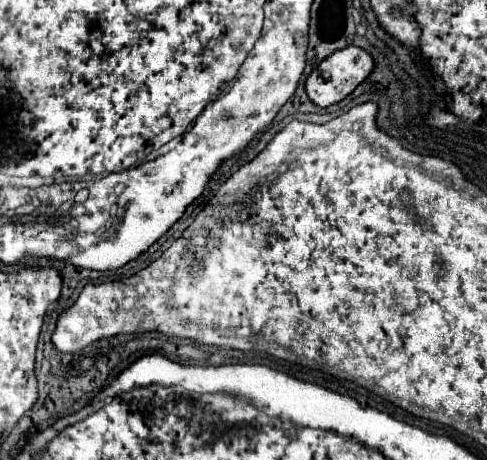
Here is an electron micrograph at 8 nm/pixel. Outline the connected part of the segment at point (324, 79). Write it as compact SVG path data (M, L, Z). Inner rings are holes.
M347 46L347 48L333 52L311 72L311 76L305 82L305 92L315 106L327 108L331 104L341 102L347 94L351 94L371 74L371 70L373 70L373 58L363 48Z

